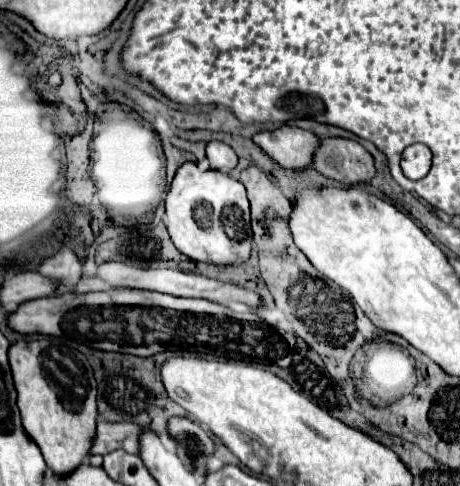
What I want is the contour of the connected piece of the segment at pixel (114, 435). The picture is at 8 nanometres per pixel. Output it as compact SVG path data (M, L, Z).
M97 422L97 436L91 448L91 454L107 454L113 450L125 450L139 456L139 432L143 428L129 422Z

